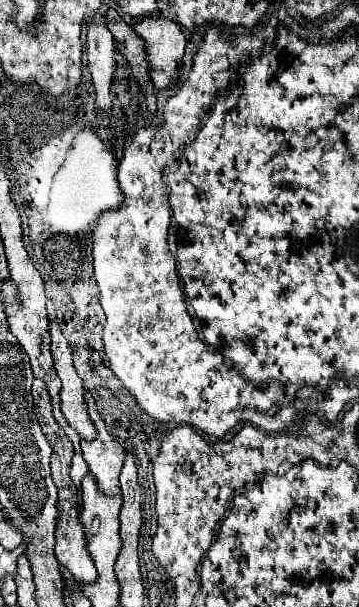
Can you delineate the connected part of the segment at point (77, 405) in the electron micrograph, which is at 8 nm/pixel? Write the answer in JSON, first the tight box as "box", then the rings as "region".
{"box":[60,372,96,440],"region":[[[74,372],[74,390],[62,390],[60,398],[62,398],[62,414],[66,416],[68,424],[80,434],[82,440],[94,440],[96,428],[88,416],[82,380],[76,372]]]}

